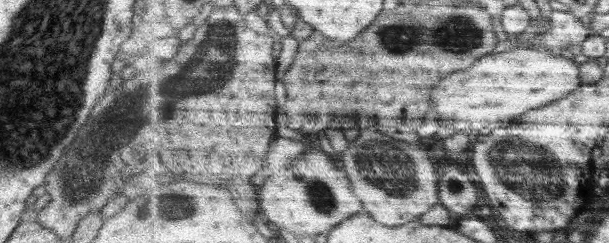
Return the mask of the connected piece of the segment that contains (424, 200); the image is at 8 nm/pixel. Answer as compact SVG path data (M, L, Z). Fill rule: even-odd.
M375 127L365 128L338 158L354 185L355 193L367 205L367 211L389 227L419 221L441 203L437 183L440 169L421 145L393 139Z

